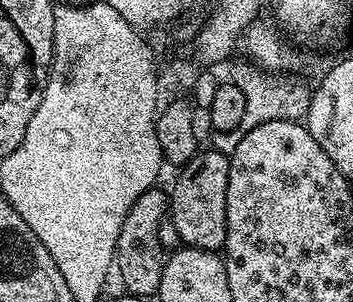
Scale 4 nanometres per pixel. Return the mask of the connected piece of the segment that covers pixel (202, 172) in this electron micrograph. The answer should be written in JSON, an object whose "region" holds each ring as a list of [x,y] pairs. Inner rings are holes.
{"region":[[[199,150],[181,169],[174,180],[174,189],[168,192],[168,220],[176,226],[181,243],[187,248],[199,248],[218,252],[226,246],[226,195],[228,194],[228,170],[230,157],[224,151],[205,152]]]}

